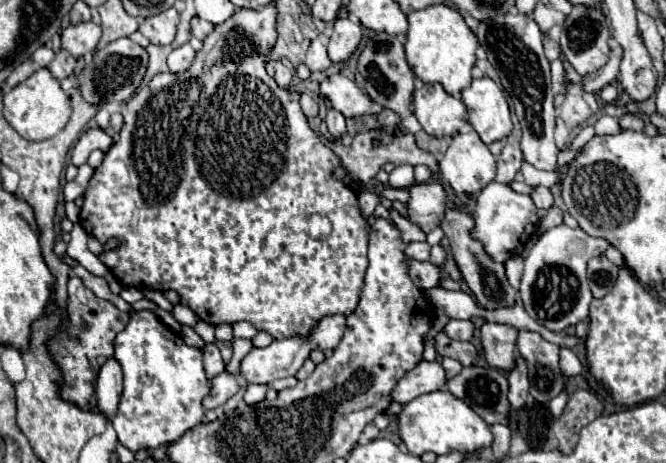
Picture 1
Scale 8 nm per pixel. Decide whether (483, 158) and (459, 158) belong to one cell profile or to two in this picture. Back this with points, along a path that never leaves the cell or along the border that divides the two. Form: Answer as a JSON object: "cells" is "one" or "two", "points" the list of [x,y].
{"cells":"one","points":[[471,160]]}

